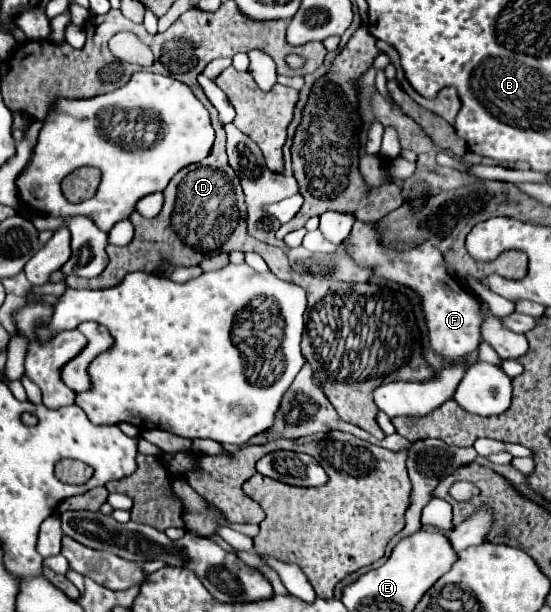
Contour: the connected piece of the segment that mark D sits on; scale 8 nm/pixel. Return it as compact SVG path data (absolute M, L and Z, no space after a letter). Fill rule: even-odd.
M214 108L208 112L212 118L212 126L216 130L212 152L202 162L182 168L170 180L170 184L164 190L164 208L156 218L144 220L138 212L130 216L130 222L134 224L134 238L126 246L108 246L110 264L100 276L96 278L68 276L66 284L70 288L92 288L92 290L112 288L130 272L136 270L156 272L164 258L178 266L196 266L204 258L210 258L218 252L232 252L232 250L258 252L256 240L246 232L244 194L238 176L232 172L226 160L222 124Z

